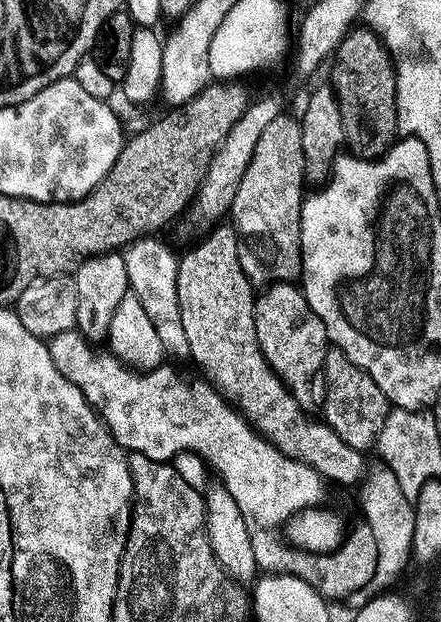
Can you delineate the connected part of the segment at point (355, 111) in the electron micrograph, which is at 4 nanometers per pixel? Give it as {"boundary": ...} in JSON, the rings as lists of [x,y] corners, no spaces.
{"boundary":[[[357,27],[341,42],[331,68],[331,83],[335,87],[346,126],[347,147],[361,158],[386,155],[398,140],[396,61],[388,53],[388,47],[371,28]]]}

